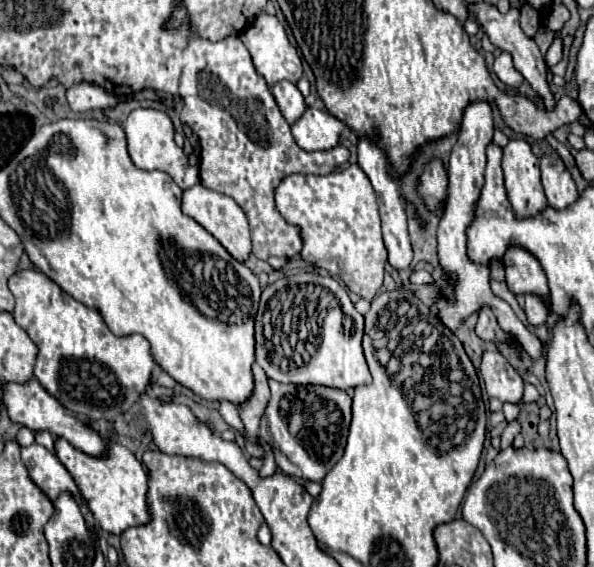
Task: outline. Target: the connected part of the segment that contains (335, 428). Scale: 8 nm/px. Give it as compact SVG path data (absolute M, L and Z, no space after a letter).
M269 380L271 398L259 436L273 448L275 464L291 478L321 482L341 458L351 422L351 396L327 386L295 386Z

